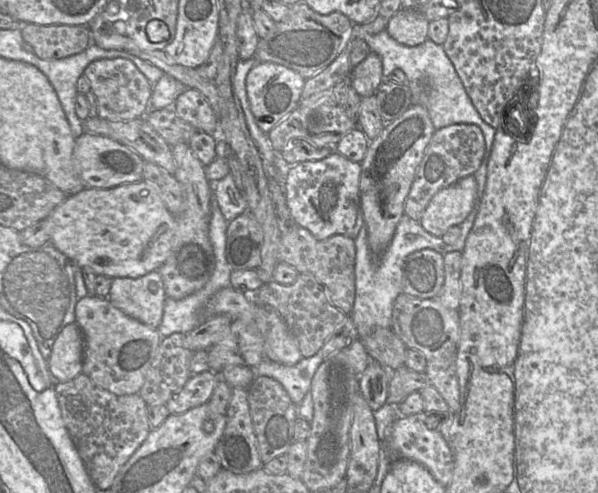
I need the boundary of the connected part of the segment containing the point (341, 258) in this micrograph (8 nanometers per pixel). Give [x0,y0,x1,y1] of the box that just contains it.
[276,223,356,315]

